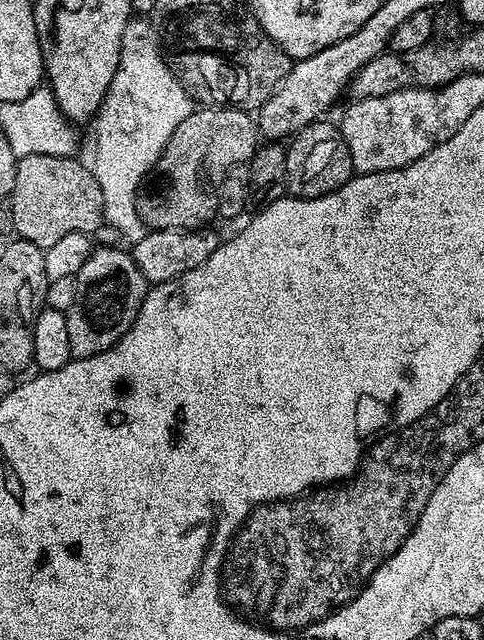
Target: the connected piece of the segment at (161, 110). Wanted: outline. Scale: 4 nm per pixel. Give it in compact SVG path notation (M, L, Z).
M148 19L129 20L120 44L120 58L114 79L94 118L96 154L90 160L92 174L102 187L104 225L134 243L146 232L136 210L136 193L158 163L178 123L192 114L194 102L170 71L162 52L155 24Z

